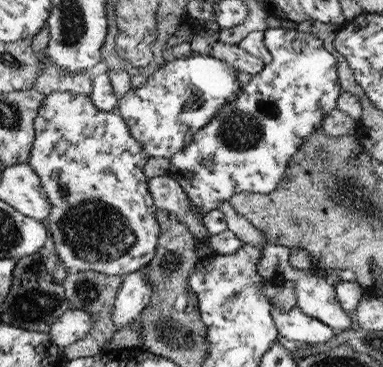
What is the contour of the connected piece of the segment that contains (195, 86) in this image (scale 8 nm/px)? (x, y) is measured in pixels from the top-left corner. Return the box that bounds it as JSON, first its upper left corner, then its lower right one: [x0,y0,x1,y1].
[120,52,239,158]

